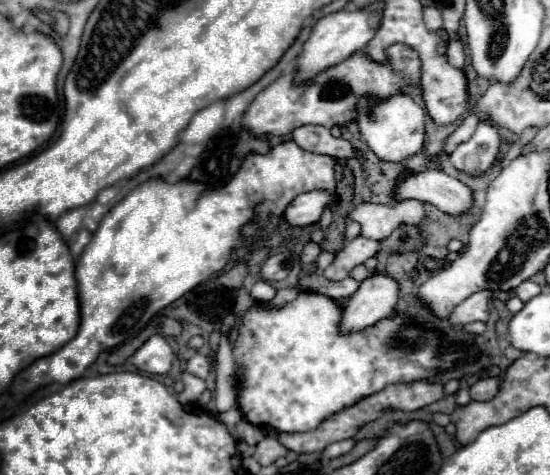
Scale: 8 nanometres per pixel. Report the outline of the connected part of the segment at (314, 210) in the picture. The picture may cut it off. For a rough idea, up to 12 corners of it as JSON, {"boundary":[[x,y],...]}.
{"boundary":[[328,191],[298,195],[284,211],[290,227],[316,223],[336,197]]}

